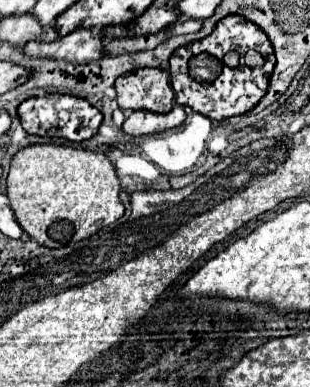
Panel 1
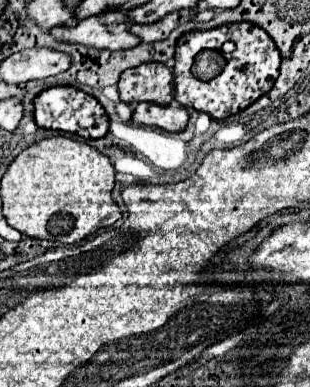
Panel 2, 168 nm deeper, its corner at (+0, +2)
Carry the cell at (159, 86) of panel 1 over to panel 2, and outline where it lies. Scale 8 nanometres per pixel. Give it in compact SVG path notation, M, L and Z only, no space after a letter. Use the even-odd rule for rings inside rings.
M143 63L127 69L119 79L121 101L125 103L157 103L173 101L173 71L165 63Z

